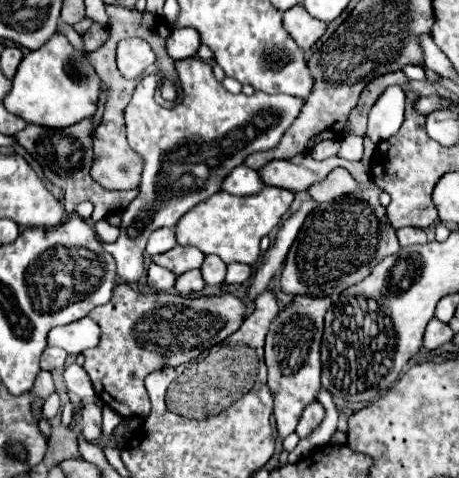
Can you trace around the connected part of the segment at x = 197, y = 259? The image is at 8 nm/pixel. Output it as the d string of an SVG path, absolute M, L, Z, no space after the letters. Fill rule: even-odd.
M176 246L166 254L158 254L158 258L152 258L152 262L156 262L158 266L164 266L168 270L172 270L176 276L200 268L204 262L204 254L194 248L194 246Z

